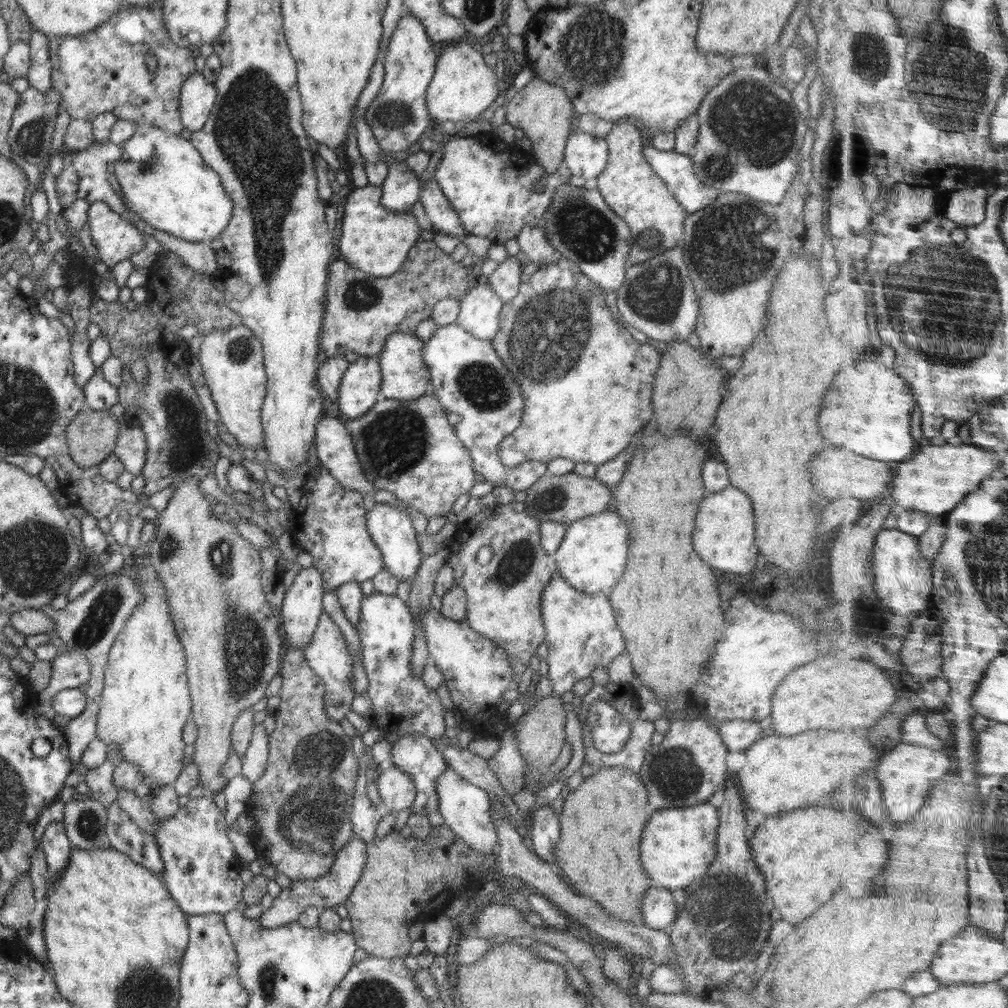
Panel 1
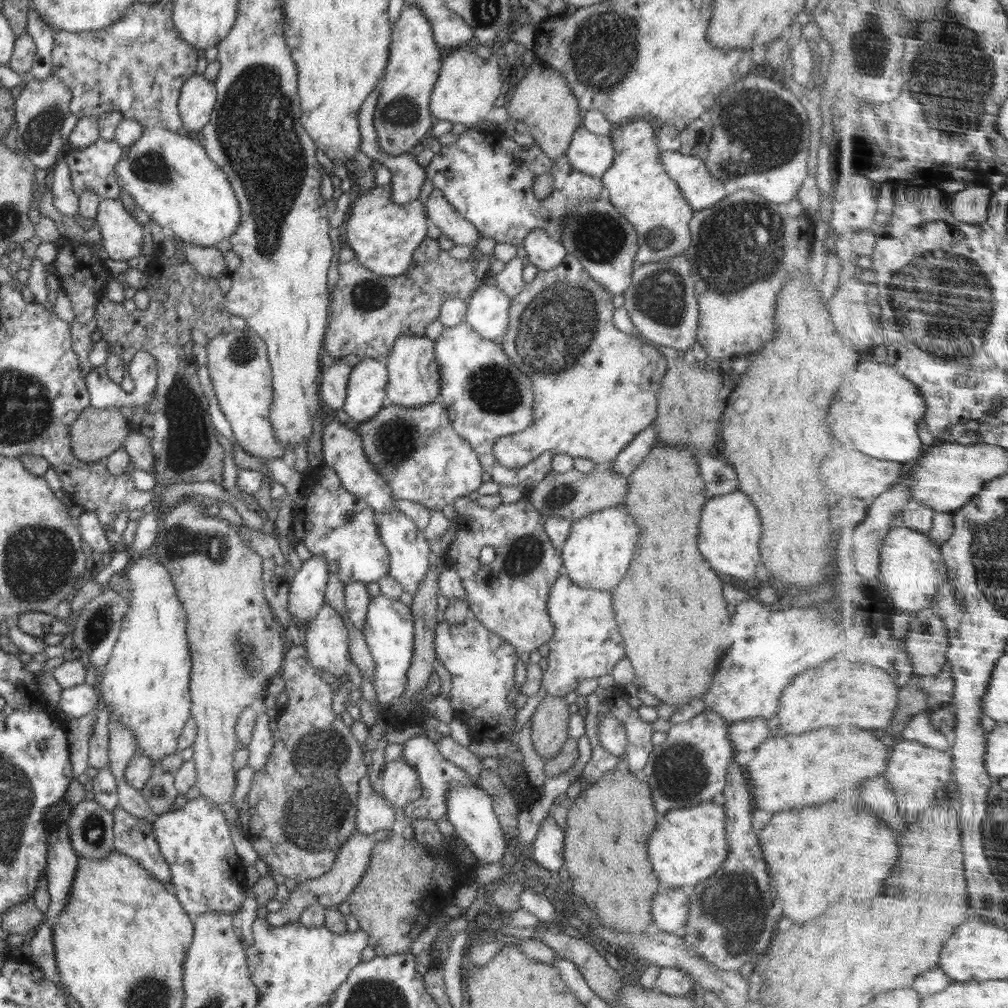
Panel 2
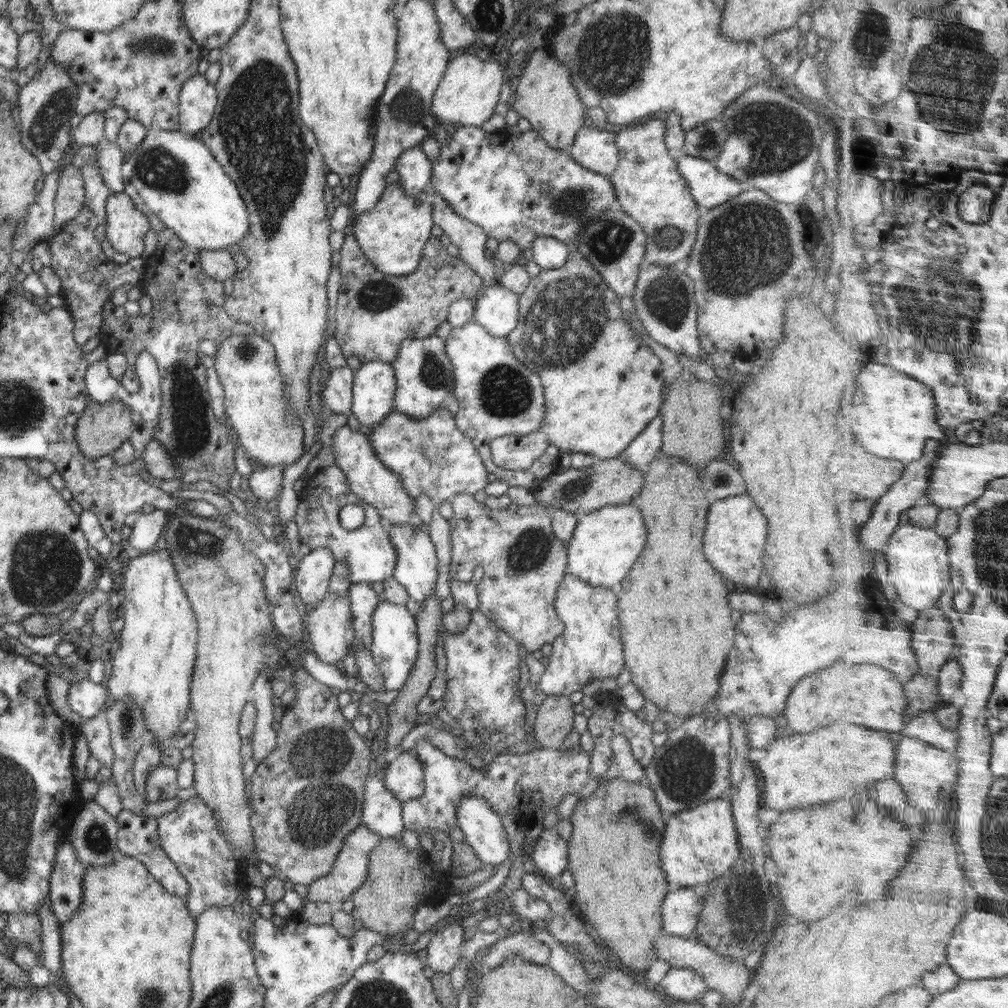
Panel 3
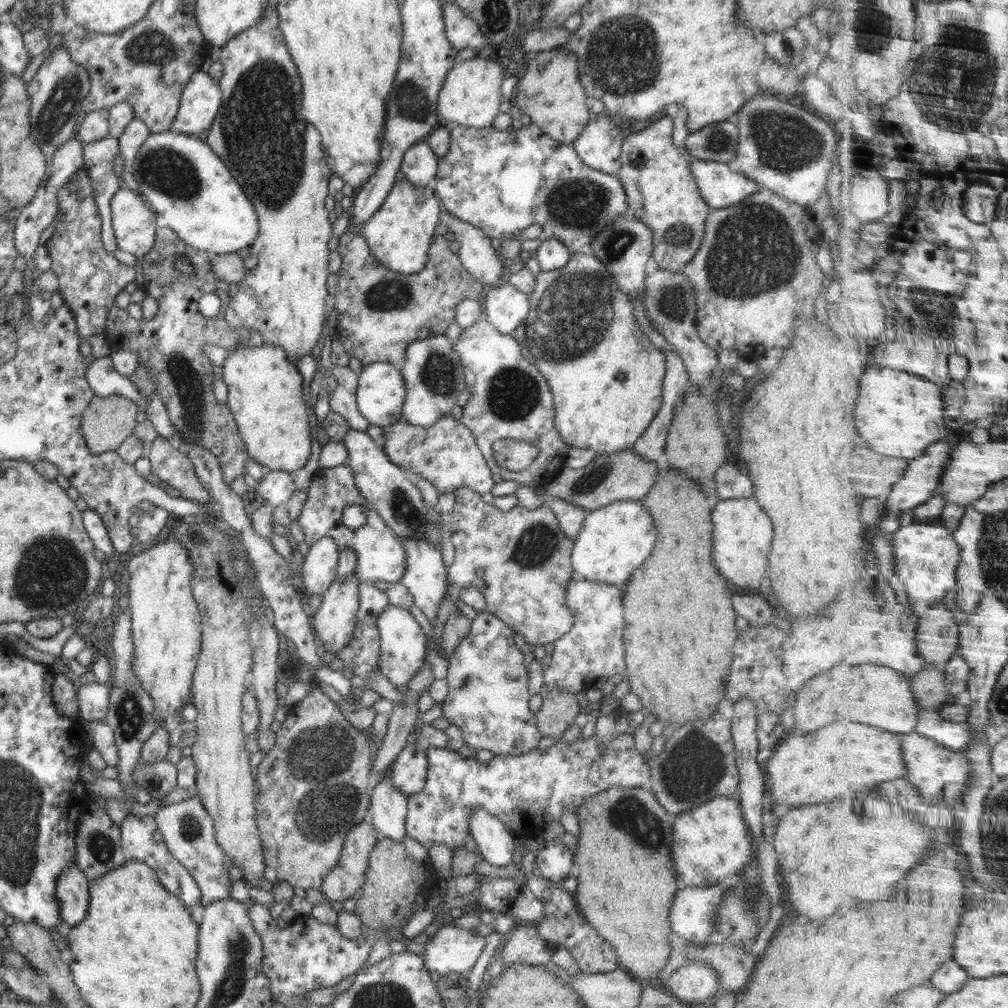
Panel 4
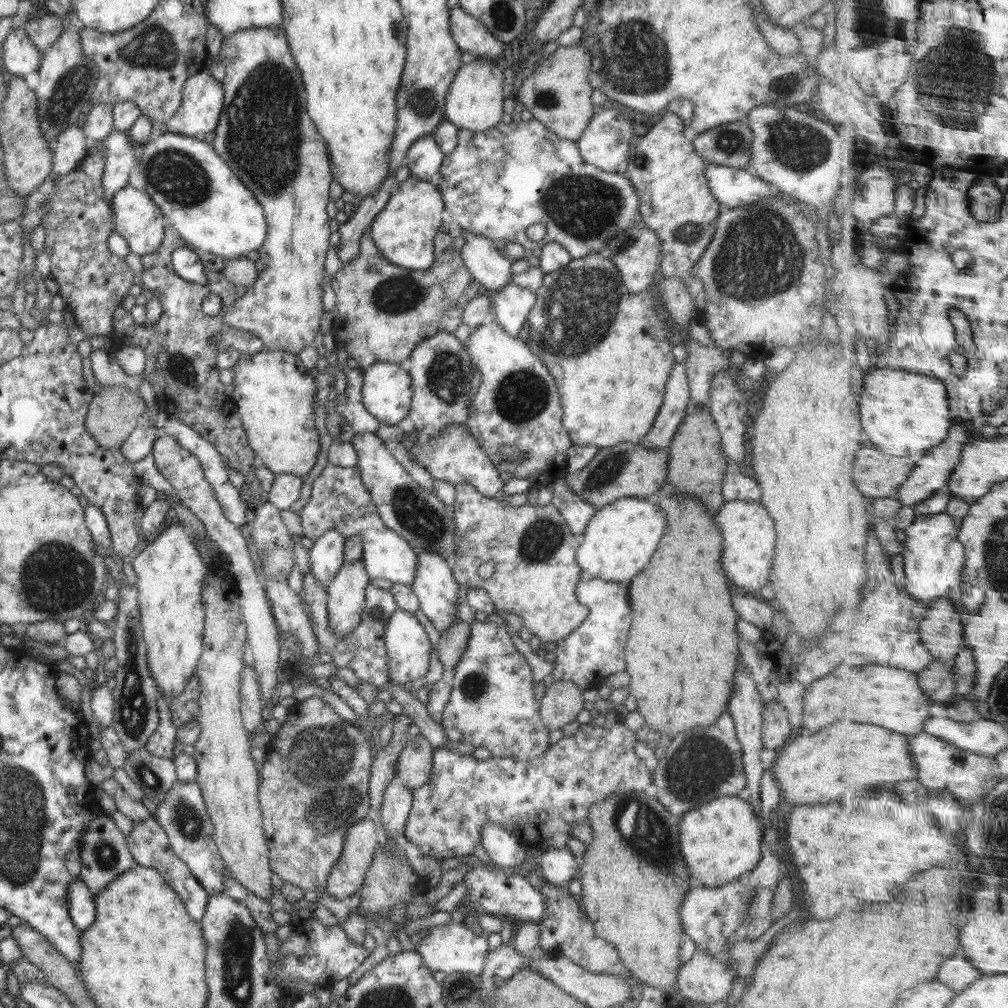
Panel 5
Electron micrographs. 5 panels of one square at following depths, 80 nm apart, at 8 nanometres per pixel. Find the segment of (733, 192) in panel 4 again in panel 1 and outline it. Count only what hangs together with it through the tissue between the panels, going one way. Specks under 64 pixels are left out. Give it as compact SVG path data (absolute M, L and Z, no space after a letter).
M650 144L643 148L643 155L689 215L712 204L719 196L719 190L700 182L689 155L658 150Z

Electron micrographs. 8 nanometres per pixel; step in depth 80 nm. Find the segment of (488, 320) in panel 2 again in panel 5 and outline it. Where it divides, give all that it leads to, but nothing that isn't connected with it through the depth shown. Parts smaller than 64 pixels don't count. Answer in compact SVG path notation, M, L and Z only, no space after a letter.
M513 282L489 293L492 302L492 318L512 337L519 337L524 330L530 310L536 304L536 295Z

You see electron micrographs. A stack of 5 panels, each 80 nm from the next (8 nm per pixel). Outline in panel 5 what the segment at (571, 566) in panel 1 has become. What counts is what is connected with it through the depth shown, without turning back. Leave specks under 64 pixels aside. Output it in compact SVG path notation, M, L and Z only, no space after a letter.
M619 498L612 504L597 508L597 511L588 521L583 532L583 541L576 551L576 562L581 566L586 577L601 578L608 582L624 582L636 576L654 554L657 544L665 533L665 514L649 498Z

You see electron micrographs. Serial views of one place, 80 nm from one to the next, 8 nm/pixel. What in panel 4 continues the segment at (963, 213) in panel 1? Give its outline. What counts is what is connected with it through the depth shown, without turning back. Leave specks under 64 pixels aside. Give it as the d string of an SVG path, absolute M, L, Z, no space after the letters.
M974 183L965 194L964 208L968 210L967 217L974 222L990 224L996 221L998 204L1000 204L1000 192L989 183Z

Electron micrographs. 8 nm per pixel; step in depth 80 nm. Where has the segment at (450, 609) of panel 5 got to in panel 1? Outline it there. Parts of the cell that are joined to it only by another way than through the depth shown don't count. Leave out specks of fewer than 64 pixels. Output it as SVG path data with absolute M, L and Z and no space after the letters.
M384 502L379 505L369 503L367 513L365 514L365 528L367 528L372 542L381 550L385 569L390 574L393 574L399 582L410 582L410 580L414 580L413 576L416 574L424 556L420 558L420 546L416 541L418 532L416 532L416 529L412 525L410 514L404 508L399 508L392 503Z

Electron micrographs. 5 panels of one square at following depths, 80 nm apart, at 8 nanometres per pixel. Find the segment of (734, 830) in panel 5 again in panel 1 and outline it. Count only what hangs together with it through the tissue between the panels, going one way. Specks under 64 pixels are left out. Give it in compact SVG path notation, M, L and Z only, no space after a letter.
M700 803L688 808L664 808L652 811L644 826L640 841L640 861L648 872L653 886L668 890L684 888L703 877L716 858L716 842L720 819L715 806Z

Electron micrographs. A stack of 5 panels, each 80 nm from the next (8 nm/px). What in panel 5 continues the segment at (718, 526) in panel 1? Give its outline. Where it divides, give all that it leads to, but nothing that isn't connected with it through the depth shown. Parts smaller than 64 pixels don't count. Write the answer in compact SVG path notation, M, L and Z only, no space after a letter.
M729 500L713 515L723 538L720 562L734 590L759 595L768 582L775 555L776 531L772 517L758 501Z

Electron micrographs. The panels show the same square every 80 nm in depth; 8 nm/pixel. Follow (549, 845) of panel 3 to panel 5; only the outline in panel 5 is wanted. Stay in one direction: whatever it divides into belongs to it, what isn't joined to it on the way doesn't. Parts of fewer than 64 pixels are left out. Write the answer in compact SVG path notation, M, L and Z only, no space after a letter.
M544 846L540 853L540 871L548 883L566 887L570 880L574 880L574 874L580 867L575 862L573 854L568 849L558 850Z

